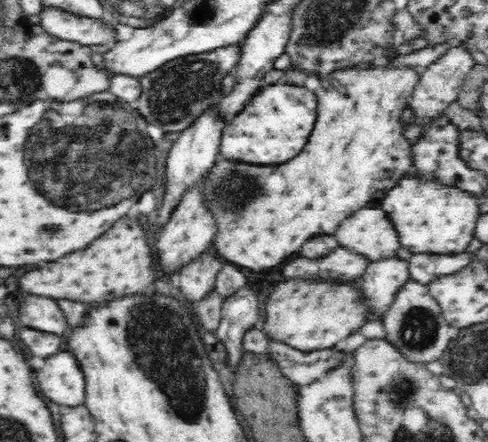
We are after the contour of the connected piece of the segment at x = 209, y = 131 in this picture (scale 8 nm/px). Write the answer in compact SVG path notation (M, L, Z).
M216 104L207 109L190 125L181 134L173 137L172 146L167 157L166 182L160 194L167 193L172 196L171 210L178 206L178 202L180 202L182 194L186 192L186 188L190 188L204 172L210 171L215 166L216 160L220 157L218 148L220 148L220 136L222 136L222 128L226 126L226 120L224 120L224 116L220 118L218 104Z

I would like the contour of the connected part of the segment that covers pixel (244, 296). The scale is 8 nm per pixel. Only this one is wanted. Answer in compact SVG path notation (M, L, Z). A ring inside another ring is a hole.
M245 285L222 302L220 324L215 333L227 350L228 364L233 366L242 358L242 334L248 328L259 325L259 300L254 294Z

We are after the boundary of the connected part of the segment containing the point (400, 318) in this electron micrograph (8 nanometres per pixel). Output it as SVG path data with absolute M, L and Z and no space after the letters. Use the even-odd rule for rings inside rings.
M408 278L406 284L400 286L400 290L394 294L392 304L384 310L380 320L385 326L385 339L390 340L396 348L399 348L408 360L424 362L435 361L446 350L446 344L450 342L454 330L444 318L441 306L429 293L426 284L420 284L413 278Z

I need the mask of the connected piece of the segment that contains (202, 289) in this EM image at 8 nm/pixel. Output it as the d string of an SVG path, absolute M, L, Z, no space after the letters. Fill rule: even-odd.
M212 247L200 252L196 258L192 258L188 264L180 266L178 278L184 298L189 302L196 302L206 296L212 288L215 288L216 274L220 272L222 262L220 256Z

